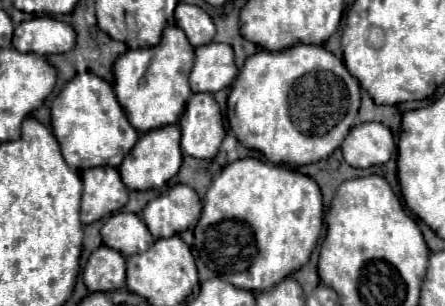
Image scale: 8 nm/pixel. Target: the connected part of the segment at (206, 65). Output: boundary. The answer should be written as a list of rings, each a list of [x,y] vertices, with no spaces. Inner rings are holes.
[[[211,42],[207,46],[195,48],[195,66],[189,74],[189,86],[193,92],[219,92],[237,76],[237,66],[233,60],[233,48],[229,44]]]

